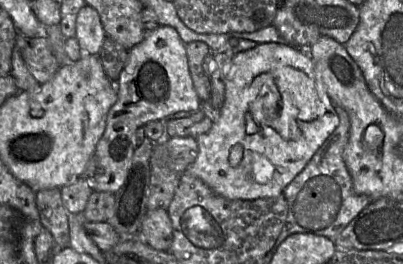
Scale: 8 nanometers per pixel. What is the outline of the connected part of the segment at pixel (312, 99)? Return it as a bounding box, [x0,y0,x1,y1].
[185,43,339,200]

